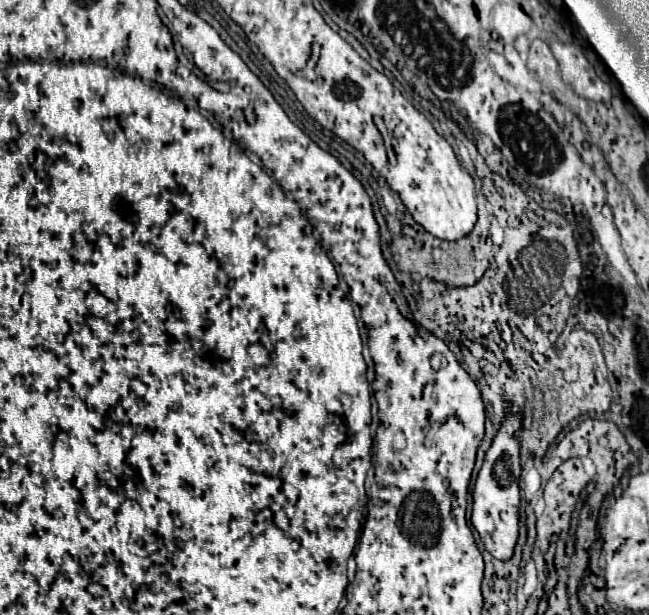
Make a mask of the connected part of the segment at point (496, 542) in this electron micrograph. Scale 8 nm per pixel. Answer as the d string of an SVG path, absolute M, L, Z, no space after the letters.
M518 414L506 416L500 432L496 434L490 450L486 452L484 466L476 478L472 500L472 524L480 534L486 550L498 560L510 560L514 554L514 546L518 540L518 520L520 520L520 444L516 440L516 432L522 424Z

